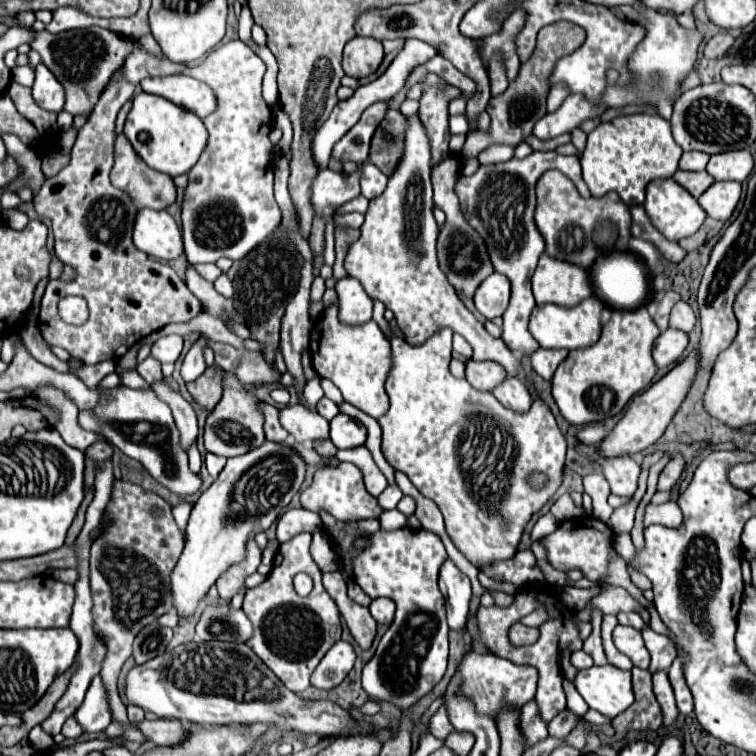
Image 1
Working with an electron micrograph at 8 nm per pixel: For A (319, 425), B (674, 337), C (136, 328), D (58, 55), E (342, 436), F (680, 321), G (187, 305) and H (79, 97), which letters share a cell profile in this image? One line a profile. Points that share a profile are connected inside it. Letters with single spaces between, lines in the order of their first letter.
A
B
C G
D H
E
F

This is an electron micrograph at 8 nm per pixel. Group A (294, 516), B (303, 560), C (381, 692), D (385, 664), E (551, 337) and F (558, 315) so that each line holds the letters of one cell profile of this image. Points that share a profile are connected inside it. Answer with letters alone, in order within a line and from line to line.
A
B
C D
E F

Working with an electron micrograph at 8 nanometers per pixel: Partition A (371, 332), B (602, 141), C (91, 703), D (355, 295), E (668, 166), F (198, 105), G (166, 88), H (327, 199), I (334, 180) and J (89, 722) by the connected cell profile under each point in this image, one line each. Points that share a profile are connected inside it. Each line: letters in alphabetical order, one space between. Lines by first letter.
A
B E
C J
D
F G
H I

